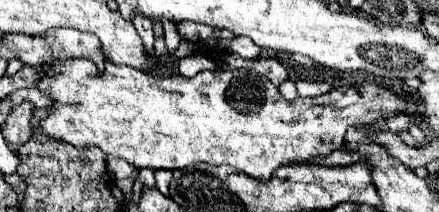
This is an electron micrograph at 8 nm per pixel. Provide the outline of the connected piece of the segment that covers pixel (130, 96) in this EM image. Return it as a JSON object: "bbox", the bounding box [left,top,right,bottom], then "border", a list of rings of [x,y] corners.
{"bbox":[38,59,406,183],"border":[[[68,59],[66,63],[52,63],[46,67],[46,75],[38,83],[38,89],[54,99],[48,117],[40,123],[40,127],[54,139],[68,141],[74,147],[100,147],[104,153],[124,157],[136,167],[184,169],[194,163],[230,165],[260,183],[266,183],[282,165],[294,165],[300,161],[308,163],[314,157],[328,157],[332,151],[342,149],[348,127],[362,127],[376,123],[378,119],[406,113],[406,101],[402,97],[372,81],[332,89],[318,97],[296,97],[294,101],[286,101],[278,87],[254,69],[200,71],[196,77],[186,79],[180,75],[150,75],[110,61],[106,61],[104,71],[96,71],[94,63],[86,59]]]}

